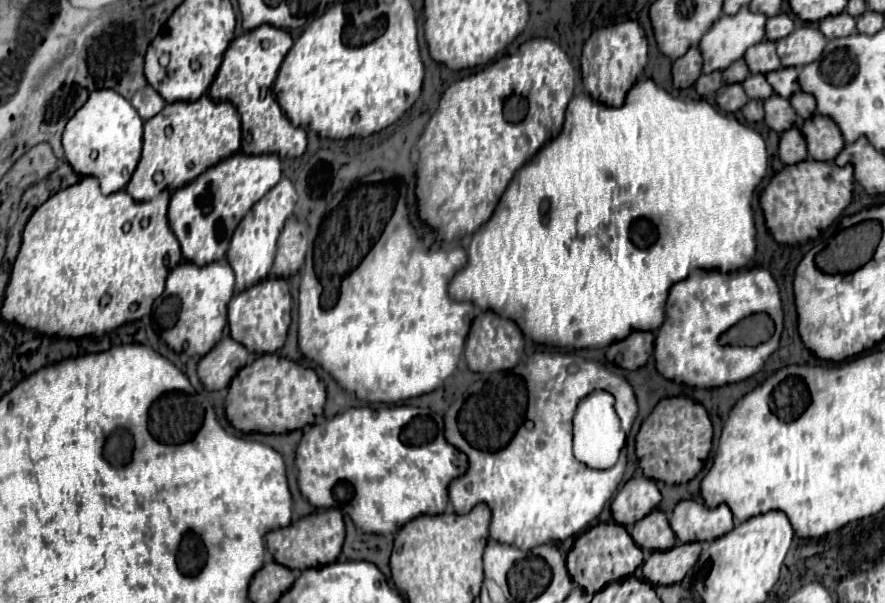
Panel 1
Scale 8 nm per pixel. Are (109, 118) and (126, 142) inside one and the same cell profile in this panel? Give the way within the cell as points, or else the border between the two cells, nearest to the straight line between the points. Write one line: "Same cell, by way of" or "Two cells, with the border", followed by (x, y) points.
Same cell, by way of (125, 142)

